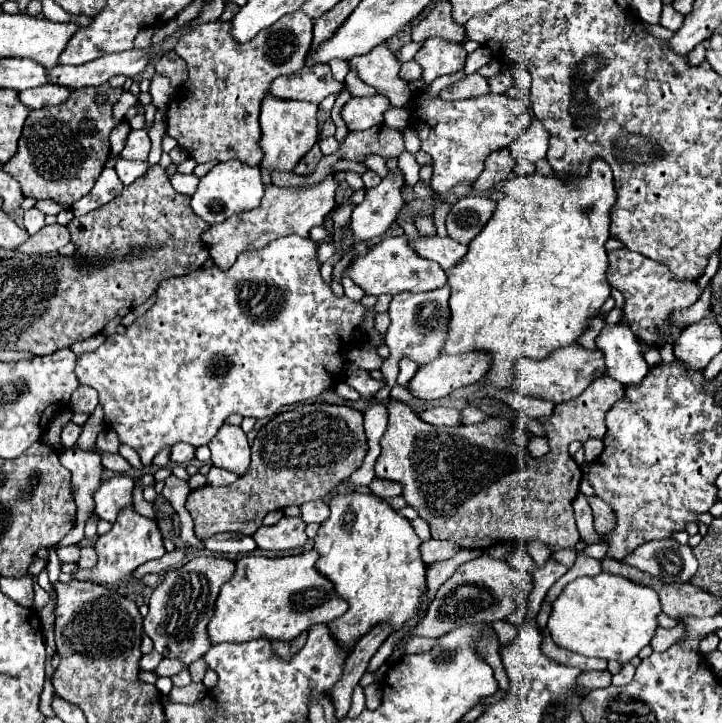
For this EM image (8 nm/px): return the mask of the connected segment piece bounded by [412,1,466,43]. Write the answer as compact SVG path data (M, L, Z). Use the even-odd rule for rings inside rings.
M448 1L436 3L436 7L430 11L430 15L412 27L412 41L420 43L420 41L426 41L428 37L442 37L452 43L464 41L466 29L464 29L464 25L458 25L452 19L452 7Z

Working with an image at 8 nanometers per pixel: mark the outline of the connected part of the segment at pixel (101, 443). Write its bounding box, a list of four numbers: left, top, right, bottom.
[98,429,118,453]

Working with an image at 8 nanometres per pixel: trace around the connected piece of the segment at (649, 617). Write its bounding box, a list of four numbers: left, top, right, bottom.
[548,571,662,663]

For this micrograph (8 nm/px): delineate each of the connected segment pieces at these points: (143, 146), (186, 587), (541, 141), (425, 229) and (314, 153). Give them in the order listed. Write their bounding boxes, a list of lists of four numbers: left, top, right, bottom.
[[118,129,152,161],[144,555,234,667],[510,119,548,163],[416,213,436,237],[294,145,322,175]]

